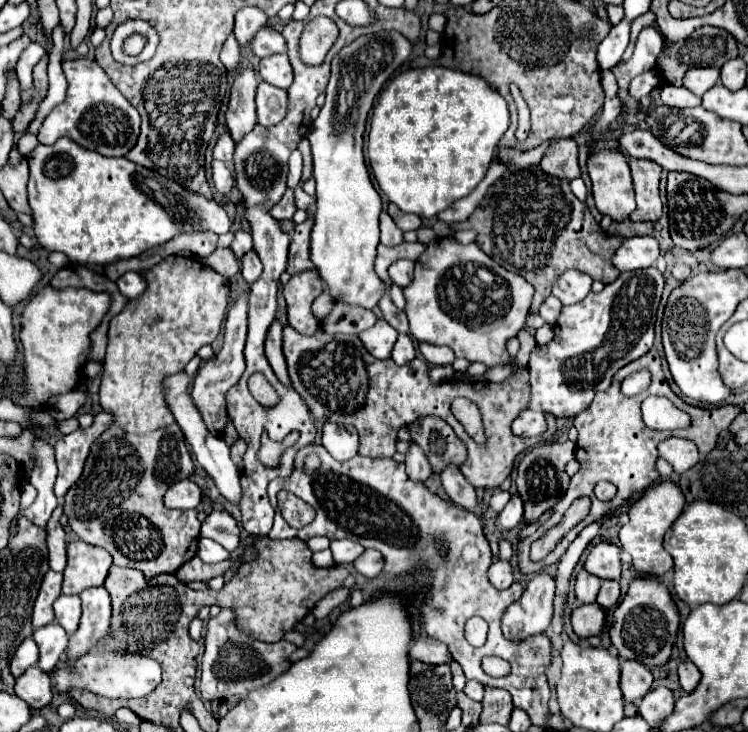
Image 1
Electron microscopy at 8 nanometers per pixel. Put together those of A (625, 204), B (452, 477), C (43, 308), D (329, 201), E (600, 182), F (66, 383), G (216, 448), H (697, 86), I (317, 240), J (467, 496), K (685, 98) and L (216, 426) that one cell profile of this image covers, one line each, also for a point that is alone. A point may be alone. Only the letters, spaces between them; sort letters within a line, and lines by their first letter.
A E
B J
C F
D I
G
H
K
L

